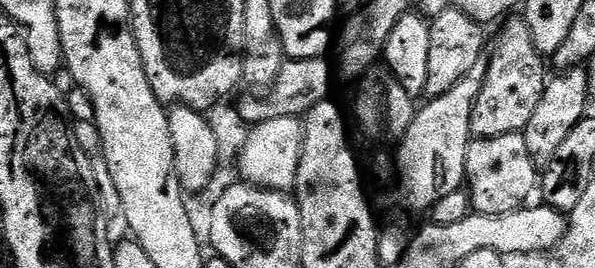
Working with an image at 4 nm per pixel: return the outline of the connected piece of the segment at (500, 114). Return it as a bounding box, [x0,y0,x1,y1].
[471,16,547,138]

